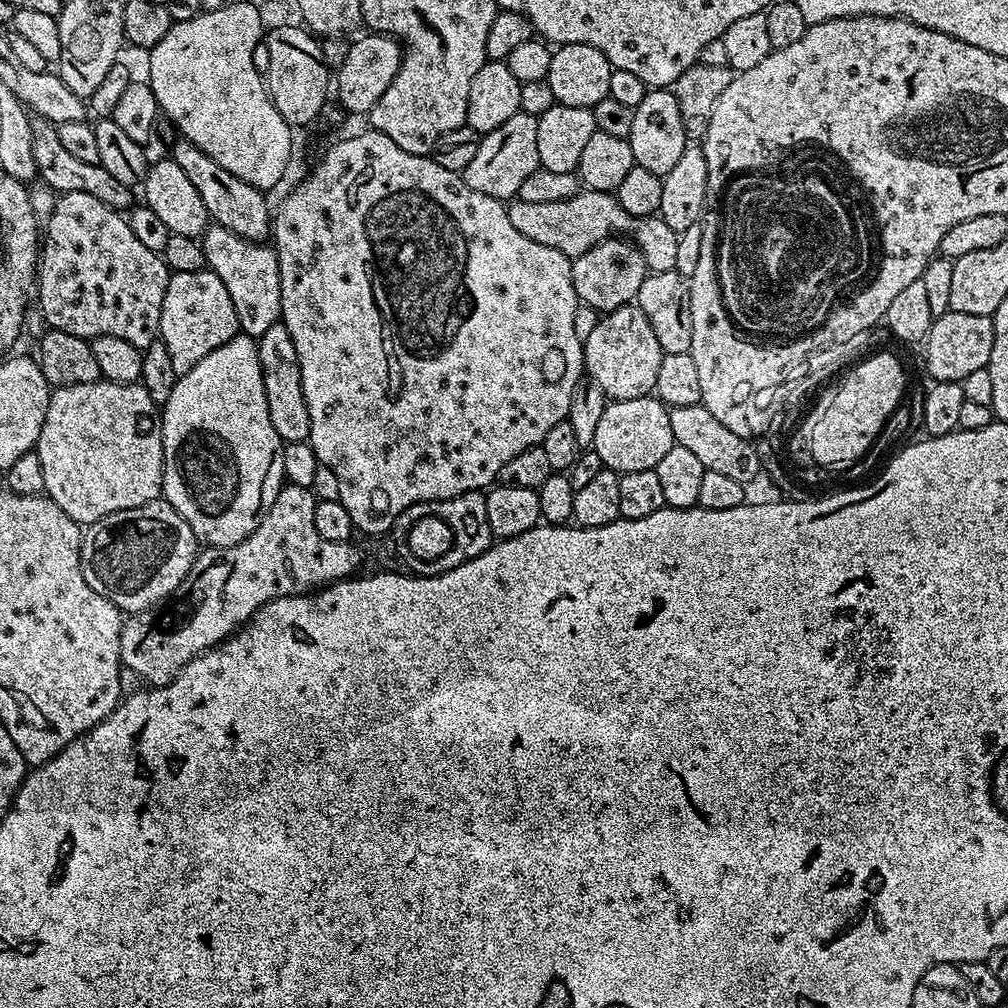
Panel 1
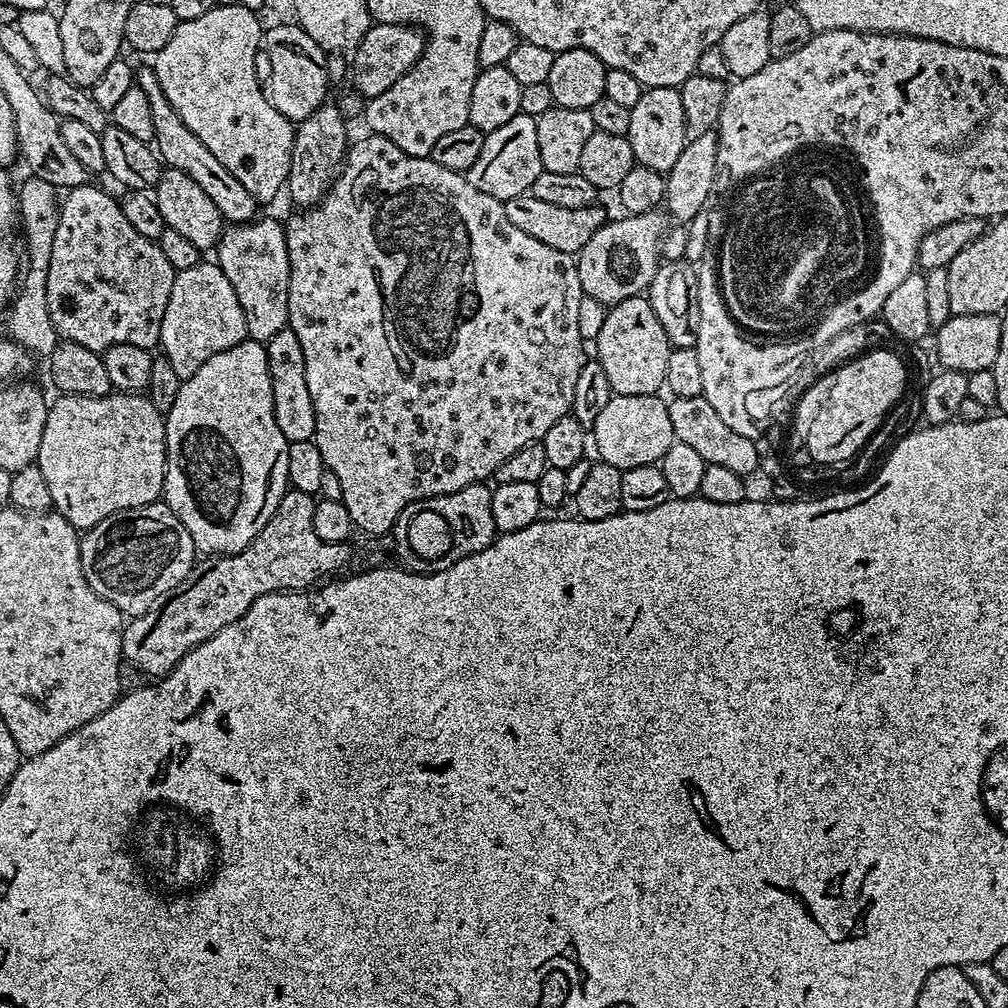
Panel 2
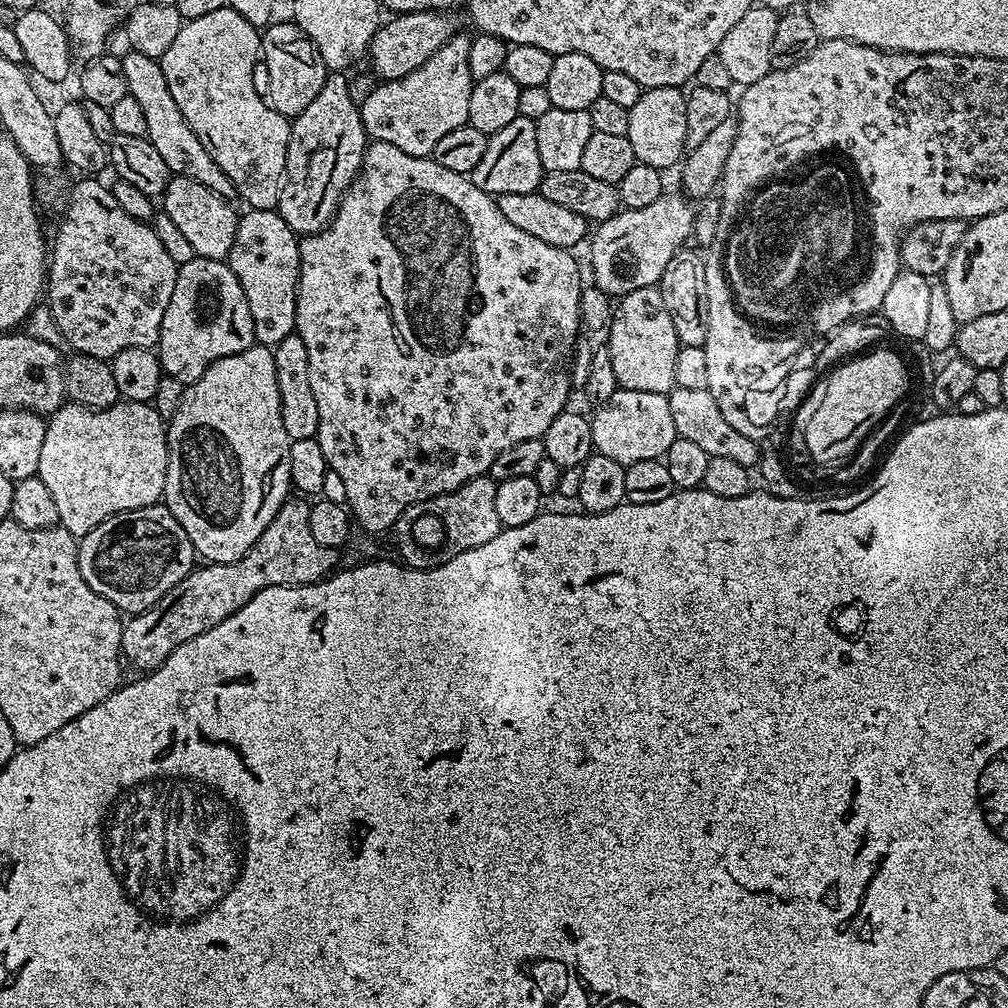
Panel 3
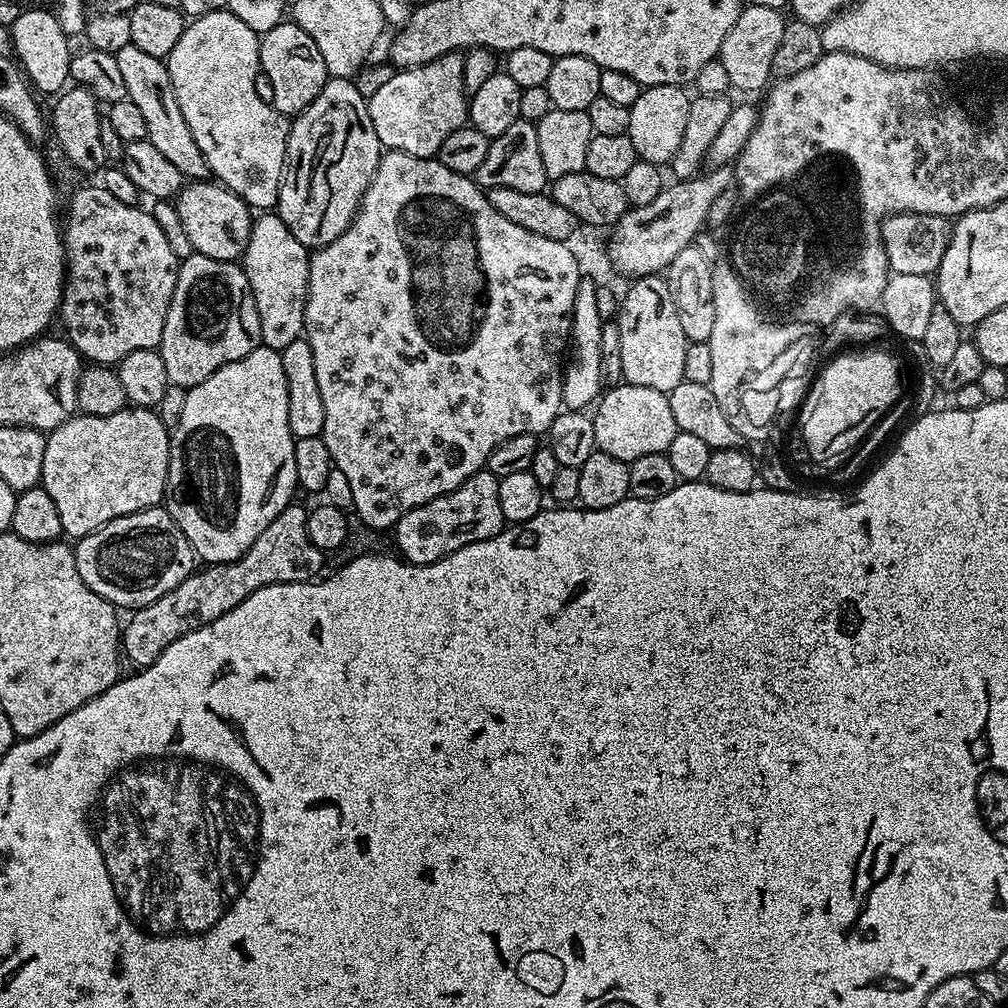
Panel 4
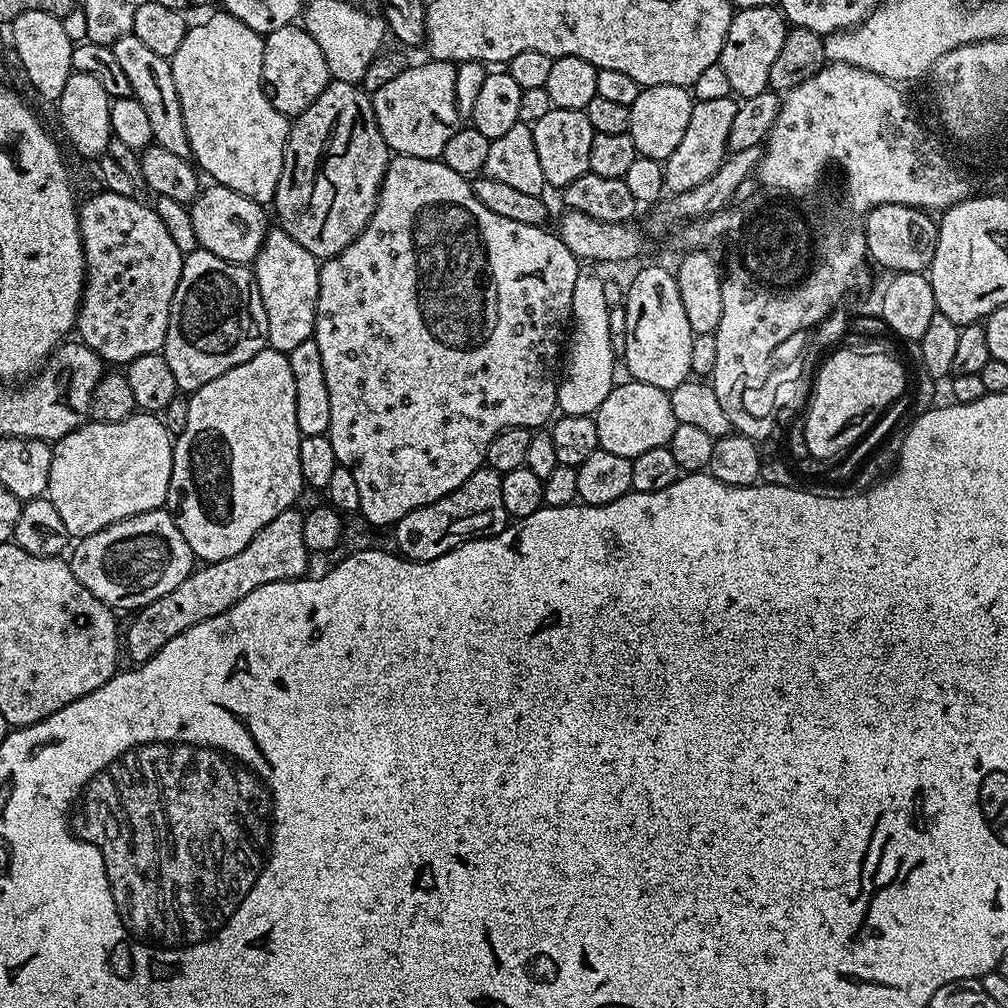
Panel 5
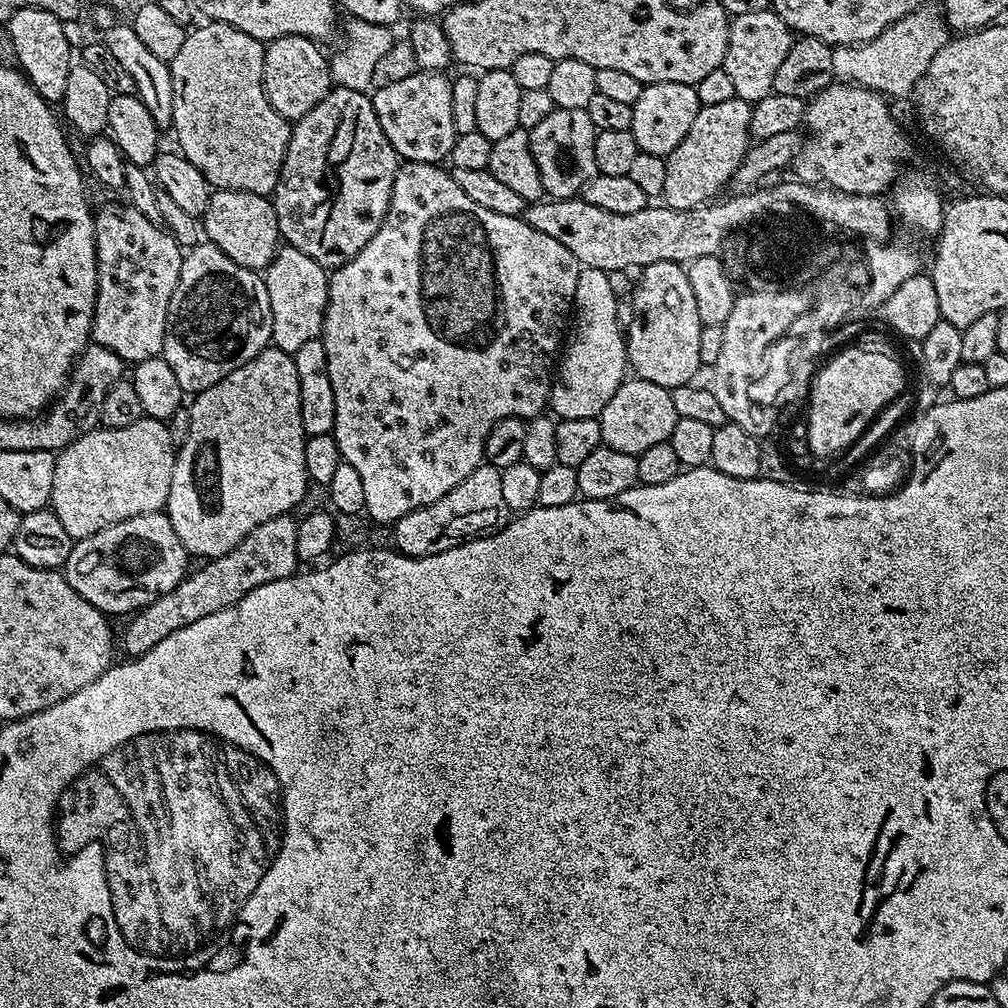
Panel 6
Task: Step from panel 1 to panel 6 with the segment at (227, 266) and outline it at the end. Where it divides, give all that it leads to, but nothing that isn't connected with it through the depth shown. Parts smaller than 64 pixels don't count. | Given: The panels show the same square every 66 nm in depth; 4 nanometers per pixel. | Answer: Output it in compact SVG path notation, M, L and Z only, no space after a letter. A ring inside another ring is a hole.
M280 246L262 275L266 294L270 294L271 343L284 352L295 354L298 346L306 346L306 342L317 339L323 333L329 273L321 264L314 262L310 254L302 254L302 250L291 246Z

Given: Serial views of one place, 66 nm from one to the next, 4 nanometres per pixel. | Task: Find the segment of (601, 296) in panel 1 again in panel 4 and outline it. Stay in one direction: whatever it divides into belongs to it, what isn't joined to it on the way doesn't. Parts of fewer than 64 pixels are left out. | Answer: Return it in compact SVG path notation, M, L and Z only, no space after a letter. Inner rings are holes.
M716 166L691 180L669 183L646 206L629 207L614 225L607 242L607 252L617 273L624 278L639 278L663 273L681 250L693 243L707 222L707 215L714 198L734 184L734 172L728 166Z

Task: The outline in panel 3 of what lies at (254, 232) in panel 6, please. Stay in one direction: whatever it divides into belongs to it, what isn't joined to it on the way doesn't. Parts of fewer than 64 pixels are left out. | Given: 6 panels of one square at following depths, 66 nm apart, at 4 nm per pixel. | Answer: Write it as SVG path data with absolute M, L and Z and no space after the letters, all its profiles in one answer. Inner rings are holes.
M183 174L169 179L162 197L163 215L169 216L178 225L178 230L192 243L198 256L211 260L224 260L234 246L234 236L238 223L238 212L231 208L225 197L214 194L202 182Z

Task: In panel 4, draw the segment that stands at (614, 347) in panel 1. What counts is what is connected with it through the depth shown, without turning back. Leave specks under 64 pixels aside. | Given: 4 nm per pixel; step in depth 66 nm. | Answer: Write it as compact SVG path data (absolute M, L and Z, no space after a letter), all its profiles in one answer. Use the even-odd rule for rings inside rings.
M663 275L642 276L633 279L627 285L627 291L623 294L618 304L618 319L616 320L619 333L619 341L621 342L621 374L623 383L633 384L634 386L650 386L650 390L658 390L662 393L670 393L674 390L674 386L678 386L684 381L684 366L686 364L686 346L690 342L686 338L686 334L682 334L682 321L678 318L678 310L674 306L674 298L668 289L668 281Z

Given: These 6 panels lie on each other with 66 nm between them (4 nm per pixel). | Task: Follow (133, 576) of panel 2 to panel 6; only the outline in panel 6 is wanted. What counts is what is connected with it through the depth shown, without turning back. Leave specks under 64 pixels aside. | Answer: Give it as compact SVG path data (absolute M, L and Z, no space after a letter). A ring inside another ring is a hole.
M158 511L126 518L114 526L104 528L98 534L90 534L75 541L62 571L70 586L74 586L74 590L82 594L86 602L94 605L99 612L115 617L114 615L120 616L123 612L135 614L162 594L177 588L186 575L188 560L190 561L190 553L182 546L178 534L174 534L174 526L163 511Z

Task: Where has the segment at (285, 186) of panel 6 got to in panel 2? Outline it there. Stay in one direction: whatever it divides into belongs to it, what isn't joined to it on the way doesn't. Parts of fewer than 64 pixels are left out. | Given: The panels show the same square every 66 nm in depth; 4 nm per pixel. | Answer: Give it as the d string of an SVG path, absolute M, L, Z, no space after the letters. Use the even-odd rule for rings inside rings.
M325 102L313 116L295 125L296 137L292 143L292 161L288 171L286 196L301 209L307 210L323 200L329 187L343 165L344 157L350 147L345 117L335 103Z

